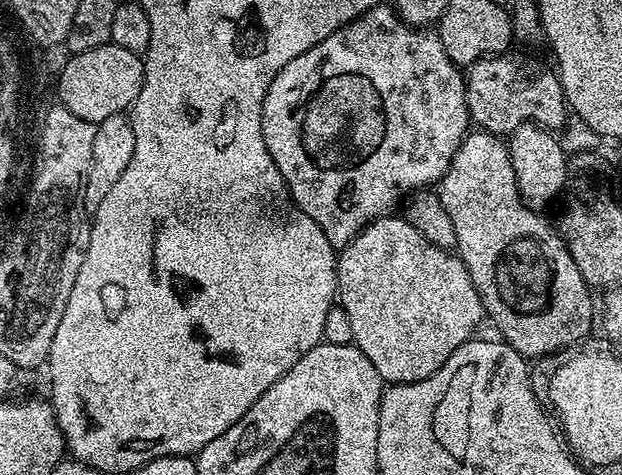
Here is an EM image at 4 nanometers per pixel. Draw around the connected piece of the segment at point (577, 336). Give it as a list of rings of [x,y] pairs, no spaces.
[[[470,131],[459,143],[455,155],[451,159],[451,167],[441,177],[439,182],[439,196],[443,207],[447,207],[447,215],[451,215],[451,223],[455,223],[455,246],[462,263],[467,267],[471,275],[471,283],[475,283],[475,291],[481,300],[481,307],[486,318],[489,317],[497,324],[500,340],[506,341],[512,349],[519,351],[522,357],[534,359],[533,357],[545,357],[548,353],[557,353],[560,349],[565,349],[568,345],[573,345],[576,341],[581,341],[589,333],[589,328],[595,325],[595,297],[591,294],[591,286],[583,279],[575,259],[571,255],[568,244],[556,228],[553,229],[541,218],[542,214],[538,210],[528,206],[521,200],[521,192],[515,183],[515,171],[511,167],[511,155],[508,144],[498,134],[486,133],[484,131]]]

